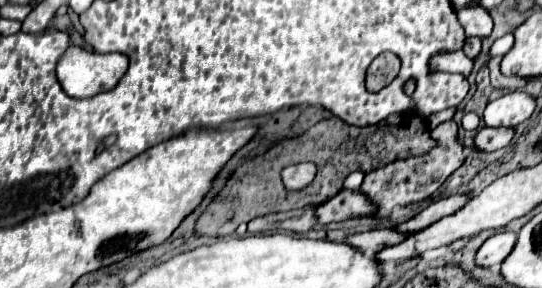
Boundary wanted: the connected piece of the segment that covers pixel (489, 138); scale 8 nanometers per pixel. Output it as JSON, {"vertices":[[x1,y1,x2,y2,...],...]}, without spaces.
{"vertices":[[484,127,479,129,475,136,475,148,483,152,493,152,501,148,505,148,513,138,513,130,511,128]]}

